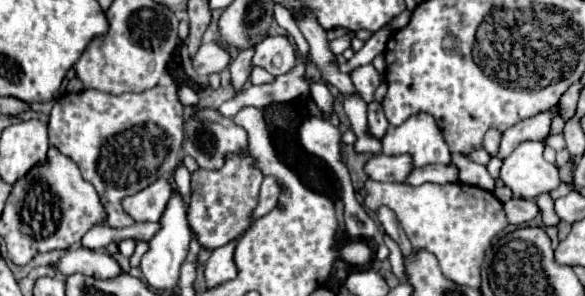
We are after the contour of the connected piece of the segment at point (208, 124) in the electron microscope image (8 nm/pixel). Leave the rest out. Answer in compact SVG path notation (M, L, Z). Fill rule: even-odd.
M200 108L188 122L186 122L186 140L184 140L184 150L190 154L200 168L206 170L218 170L226 162L226 156L236 152L240 156L250 156L248 150L248 140L246 140L246 130L236 126L230 118L220 116L216 110L210 108Z

